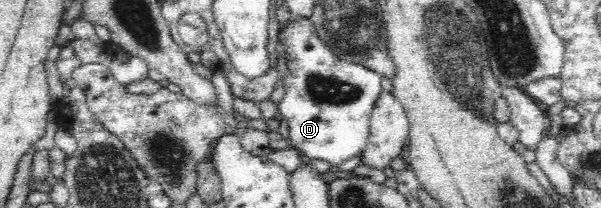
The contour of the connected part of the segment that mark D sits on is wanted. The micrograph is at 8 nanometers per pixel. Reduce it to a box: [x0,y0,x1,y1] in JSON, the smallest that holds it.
[278,17,382,170]

